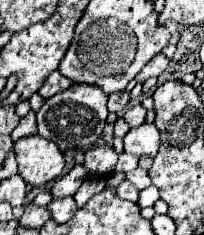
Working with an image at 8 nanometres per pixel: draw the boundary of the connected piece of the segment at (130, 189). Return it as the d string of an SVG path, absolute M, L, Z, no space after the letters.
M122 181L120 185L118 185L118 195L122 197L122 199L128 199L128 201L138 201L138 189L130 183L130 181Z

